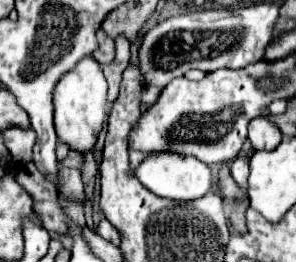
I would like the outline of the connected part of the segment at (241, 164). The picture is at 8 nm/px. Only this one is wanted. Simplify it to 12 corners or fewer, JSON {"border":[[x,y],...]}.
{"border":[[249,158],[231,162],[231,176],[237,186],[247,188]]}

